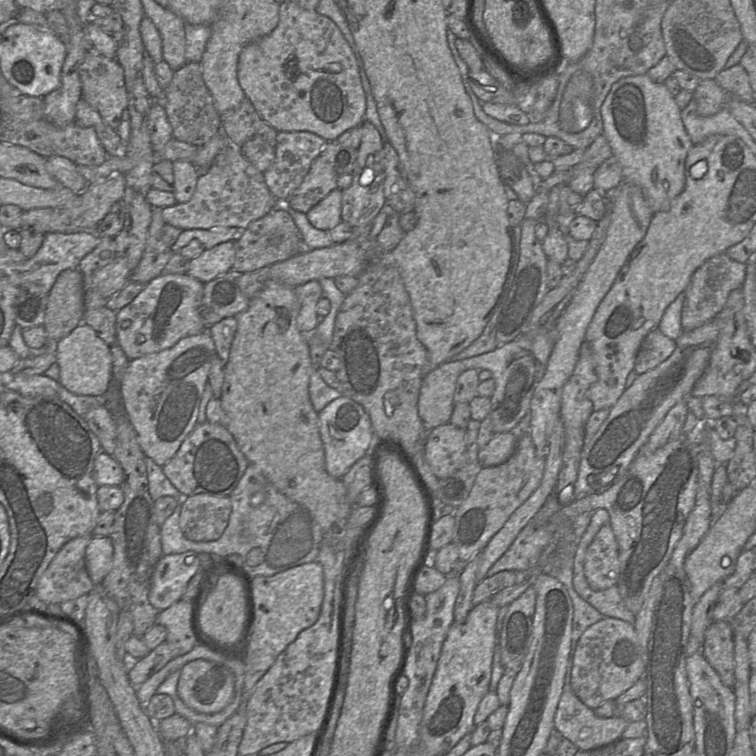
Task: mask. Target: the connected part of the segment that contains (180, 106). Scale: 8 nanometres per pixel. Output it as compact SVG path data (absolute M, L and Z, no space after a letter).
M187 62L174 72L172 80L163 93L163 106L172 126L173 137L195 146L201 146L221 130L221 115L203 80L198 62Z

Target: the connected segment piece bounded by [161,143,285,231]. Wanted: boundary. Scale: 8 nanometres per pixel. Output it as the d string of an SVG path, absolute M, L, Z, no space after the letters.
M228 143L228 145L215 157L211 166L206 171L200 172L200 176L196 184L196 189L191 199L185 203L176 203L173 206L163 207L161 208L161 214L166 224L172 225L183 231L188 229L212 229L212 228L221 228L221 227L235 227L239 229L245 229L248 227L248 225L251 222L264 217L278 206L285 206L285 205L278 205L278 200L272 195L265 182L264 173L260 172L253 164L251 164L244 157L244 155L241 152L241 147L237 147L234 144Z

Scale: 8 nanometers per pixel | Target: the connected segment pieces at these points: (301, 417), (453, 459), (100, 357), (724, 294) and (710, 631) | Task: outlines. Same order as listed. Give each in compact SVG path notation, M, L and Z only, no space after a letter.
M279 283L268 284L262 291L251 298L248 308L236 317L237 330L232 341L228 361L224 366L224 382L220 400L221 406L228 417L228 425L226 428L234 437L239 450L244 454L249 464L255 465L280 493L305 507L321 527L323 538L323 534L337 521L347 520L352 506L347 499L347 492L342 479L334 478L326 471L324 446L319 433L318 413L314 410L309 397L309 380L315 366L313 366L307 335L303 334L297 327L297 316L300 311L300 304L294 288L295 287Z
M451 423L426 432L425 458L438 479L448 478L466 464L465 433Z
M80 323L54 346L60 373L58 382L68 391L84 396L102 398L112 378L113 357L110 347L86 323Z
M726 253L718 254L705 261L692 275L684 293L681 325L684 331L703 326L712 320L724 307L730 293L741 288L746 273L746 264L735 261Z
M712 621L705 631L702 654L718 673L722 683L730 688L735 684L735 658L733 630L729 621Z

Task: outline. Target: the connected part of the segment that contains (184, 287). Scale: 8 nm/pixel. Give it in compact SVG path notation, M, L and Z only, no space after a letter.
M161 274L152 279L128 305L116 312L116 343L128 359L173 347L180 339L206 331L200 305L204 283L188 274Z

